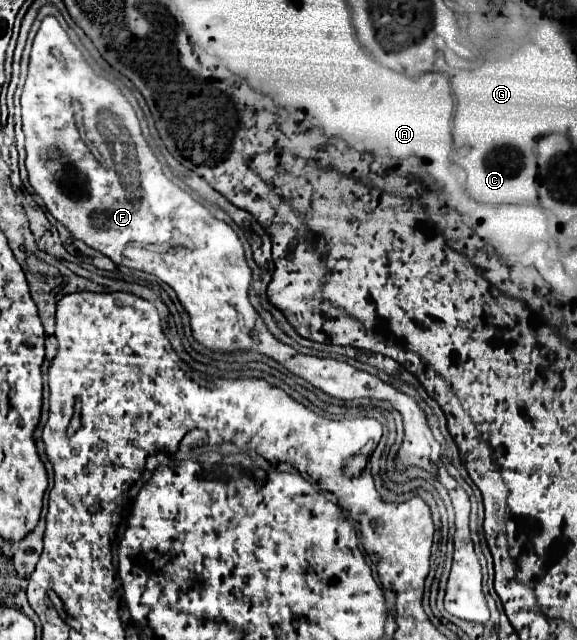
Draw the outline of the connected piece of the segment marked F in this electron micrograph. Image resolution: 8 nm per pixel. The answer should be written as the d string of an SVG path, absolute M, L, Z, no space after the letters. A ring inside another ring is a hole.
M53 16L43 20L35 36L21 106L29 182L43 198L49 214L77 240L99 250L115 264L143 270L169 284L187 310L191 334L199 344L211 352L259 352L337 400L375 398L387 400L399 410L405 436L395 458L395 470L403 472L409 466L419 466L441 482L449 478L443 486L449 490L455 508L455 552L443 606L461 620L485 624L489 620L489 608L481 590L481 566L469 534L469 496L441 468L441 446L433 438L427 418L415 400L381 382L377 376L355 370L339 360L303 356L271 336L261 316L249 304L247 288L251 284L251 268L245 262L245 252L235 230L213 218L205 206L169 178L159 178L161 164L143 138L131 104L113 82L93 72ZM81 92L95 94L95 126L87 128L87 142L83 142L75 126L71 98L71 94Z

